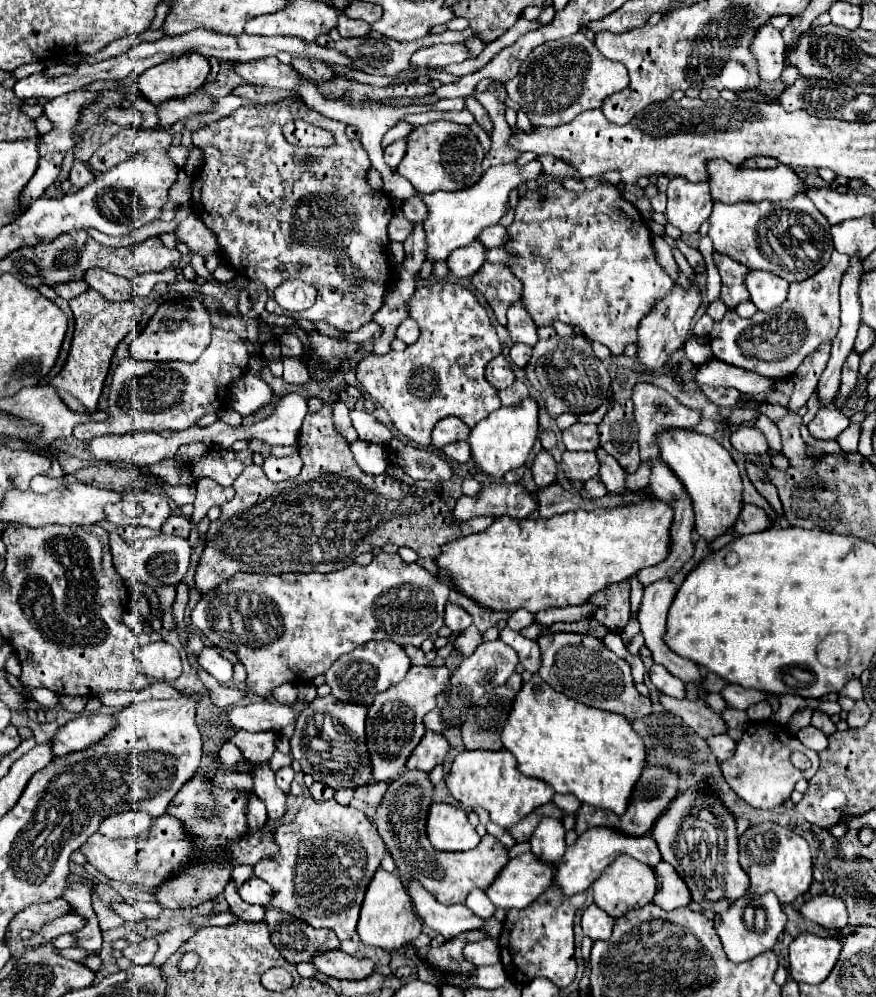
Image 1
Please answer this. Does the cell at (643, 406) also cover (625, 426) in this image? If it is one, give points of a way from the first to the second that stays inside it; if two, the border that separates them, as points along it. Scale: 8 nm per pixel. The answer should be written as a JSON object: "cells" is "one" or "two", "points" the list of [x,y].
{"cells":"two","points":[[631,399],[634,401],[634,416],[638,431],[639,453],[643,461]]}

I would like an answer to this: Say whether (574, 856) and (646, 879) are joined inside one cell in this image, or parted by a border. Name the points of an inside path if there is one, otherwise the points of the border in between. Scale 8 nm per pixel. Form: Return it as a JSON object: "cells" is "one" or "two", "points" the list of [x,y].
{"cells":"two","points":[[591,886],[616,858],[622,857],[624,854],[633,856],[636,860],[654,869]]}

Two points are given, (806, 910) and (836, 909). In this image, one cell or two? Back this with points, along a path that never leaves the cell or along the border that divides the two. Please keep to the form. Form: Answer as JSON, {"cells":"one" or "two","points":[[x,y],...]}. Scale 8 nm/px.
{"cells":"one","points":[[821,909]]}

